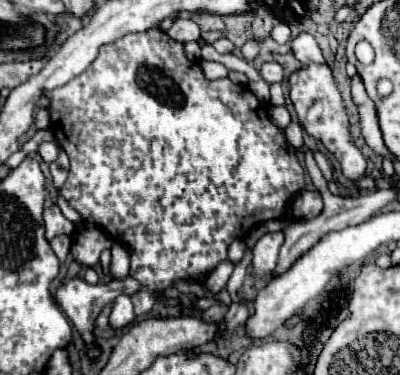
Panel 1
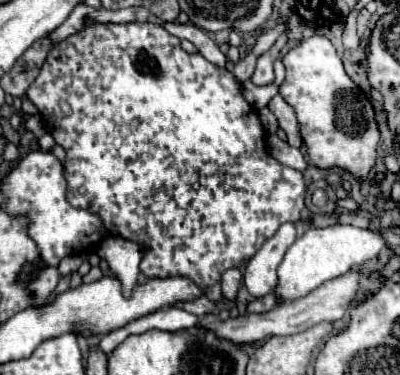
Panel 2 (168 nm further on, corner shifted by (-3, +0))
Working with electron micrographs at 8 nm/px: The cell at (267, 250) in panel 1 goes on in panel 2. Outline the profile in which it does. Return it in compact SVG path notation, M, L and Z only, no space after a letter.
M284 224L280 230L264 242L264 246L250 258L244 270L244 284L248 292L254 298L262 298L266 294L272 294L278 284L276 268L280 266L288 246L296 240L296 228L294 224Z

